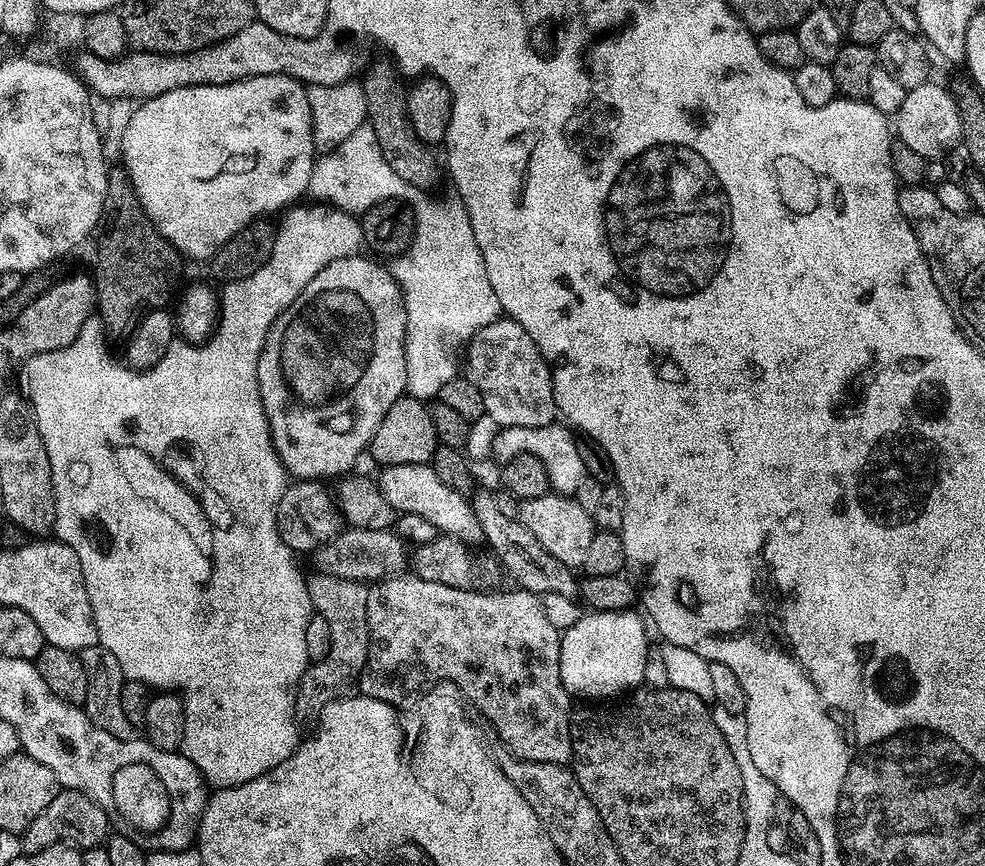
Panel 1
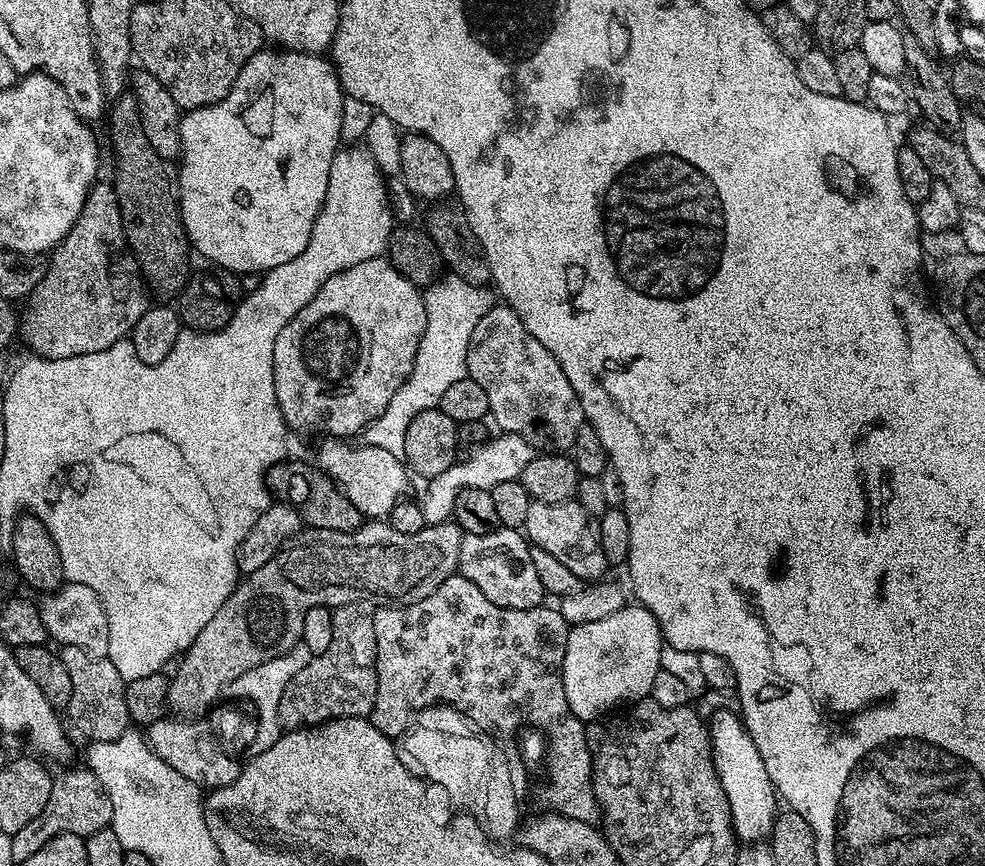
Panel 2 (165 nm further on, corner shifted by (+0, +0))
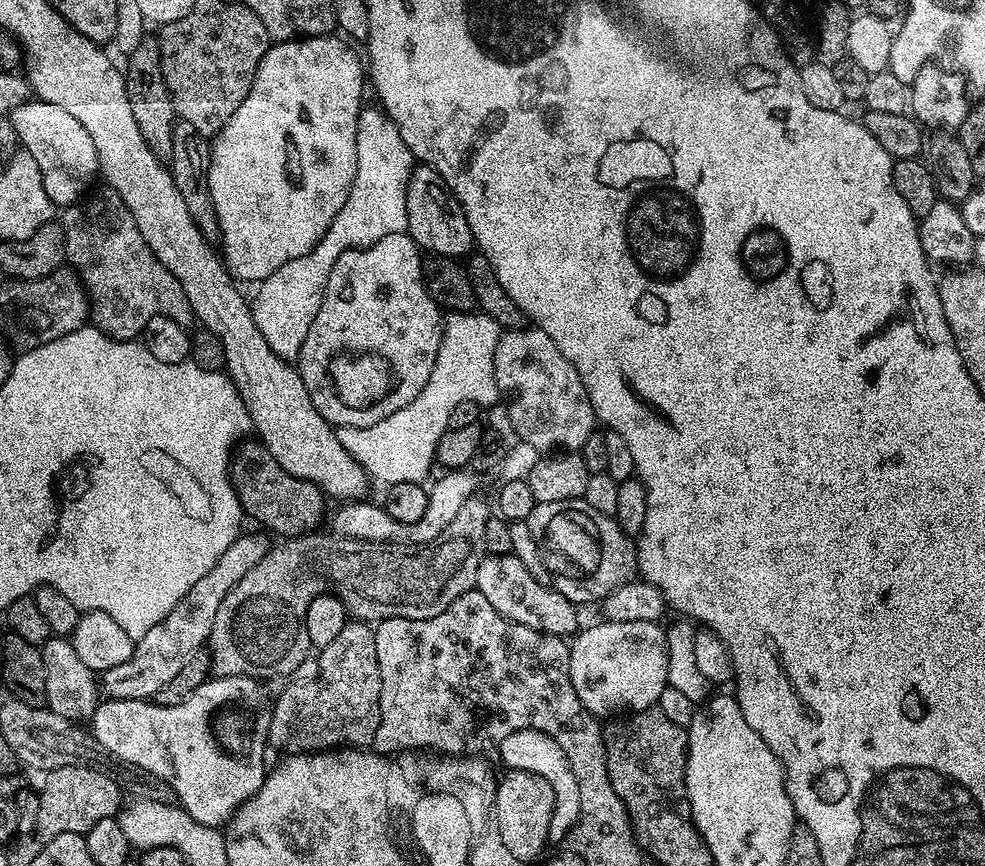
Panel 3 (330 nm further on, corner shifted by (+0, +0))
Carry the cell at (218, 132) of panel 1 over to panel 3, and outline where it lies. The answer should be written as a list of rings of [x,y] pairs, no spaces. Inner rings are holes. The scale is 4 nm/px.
[[[336,34],[306,36],[273,43],[254,74],[250,94],[246,94],[242,106],[238,106],[238,110],[234,110],[230,122],[226,122],[224,129],[216,133],[211,141],[206,175],[210,186],[212,209],[216,212],[220,227],[219,243],[224,244],[224,252],[222,248],[224,266],[237,281],[253,280],[253,282],[259,282],[266,279],[270,274],[274,274],[278,270],[278,266],[282,266],[286,262],[294,262],[294,258],[302,258],[302,254],[309,252],[322,238],[322,234],[326,234],[326,230],[332,225],[334,218],[338,218],[338,210],[342,210],[342,205],[346,203],[358,166],[356,135],[358,134],[358,118],[362,107],[360,99],[364,96],[364,88],[366,92],[366,68],[362,63],[361,53],[359,56],[351,46],[353,47],[347,39]]]

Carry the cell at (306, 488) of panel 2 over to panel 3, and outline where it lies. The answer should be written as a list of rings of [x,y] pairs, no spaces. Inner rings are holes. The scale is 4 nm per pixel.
[[[241,443],[230,460],[232,485],[245,517],[249,521],[257,520],[261,529],[269,533],[277,532],[280,538],[302,536],[317,529],[314,527],[323,518],[326,503],[326,497],[318,485],[286,474],[286,470],[282,470],[282,466],[274,462],[270,450],[266,450],[263,444],[248,443]]]

